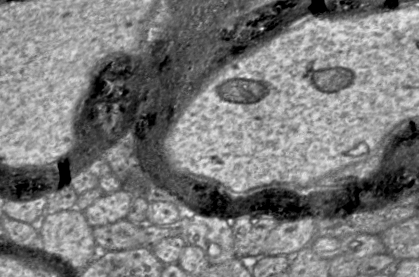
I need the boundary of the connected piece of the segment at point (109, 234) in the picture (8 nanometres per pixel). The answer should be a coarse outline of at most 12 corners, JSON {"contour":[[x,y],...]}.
{"contour":[[121,219],[94,227],[98,251],[139,247],[141,226]]}

